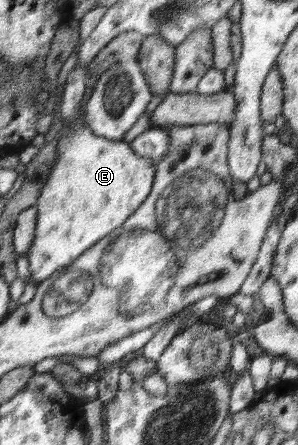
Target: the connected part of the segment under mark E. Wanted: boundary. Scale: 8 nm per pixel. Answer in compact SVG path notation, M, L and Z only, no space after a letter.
M74 66L70 70L69 76L66 78L66 84L64 84L64 93L62 94L62 103L60 105L60 113L62 114L61 119L64 120L64 124L69 126L69 130L61 136L57 144L57 155L56 155L56 165L54 169L48 175L48 179L44 183L44 186L41 188L40 194L38 195L37 201L34 205L37 208L37 217L36 217L36 228L34 240L32 241L32 246L29 248L27 259L29 260L29 269L30 269L30 278L34 283L40 283L45 281L52 276L58 268L70 267L70 264L73 260L76 260L85 250L88 250L91 246L94 246L101 238L108 236L113 230L116 230L119 226L122 226L122 223L125 220L131 218L135 214L135 211L138 211L142 206L143 202L148 198L148 195L151 194L152 187L155 182L155 165L152 160L147 157L139 156L138 153L132 149L128 141L113 141L104 138L103 136L96 136L90 129L90 126L86 123L85 120L85 107L82 107L82 100L84 100L86 92L86 82L87 82L87 68L84 66Z

